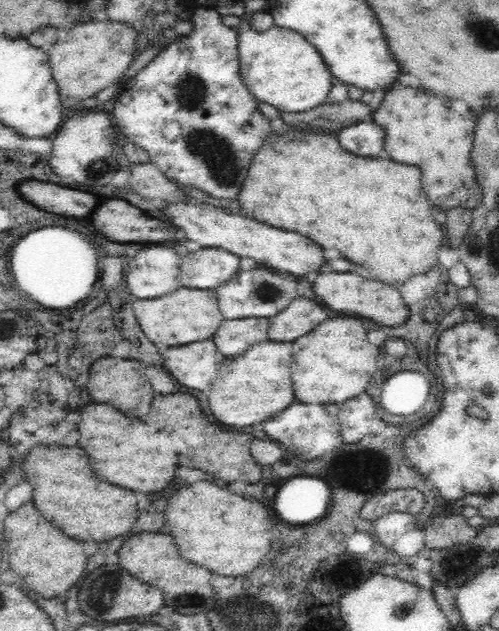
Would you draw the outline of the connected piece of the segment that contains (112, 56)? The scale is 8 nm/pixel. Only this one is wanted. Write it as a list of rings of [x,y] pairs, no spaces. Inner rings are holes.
[[[110,19],[84,21],[83,23],[74,24],[62,33],[55,44],[51,44],[46,48],[48,62],[58,87],[62,106],[74,109],[80,106],[82,100],[94,97],[100,90],[108,88],[117,81],[122,81],[125,78],[123,72],[126,72],[128,66],[135,59],[136,40],[137,31],[132,25],[122,23],[122,21],[111,21]]]

